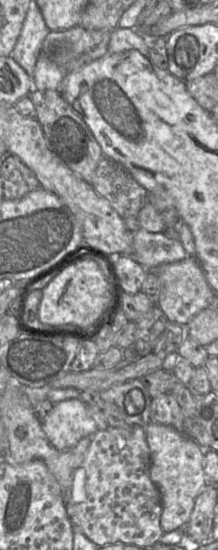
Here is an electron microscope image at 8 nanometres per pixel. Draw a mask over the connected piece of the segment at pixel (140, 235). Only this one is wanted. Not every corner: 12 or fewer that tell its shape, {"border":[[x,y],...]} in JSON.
{"border":[[141,228],[132,257],[147,270],[187,257],[180,240]]}

